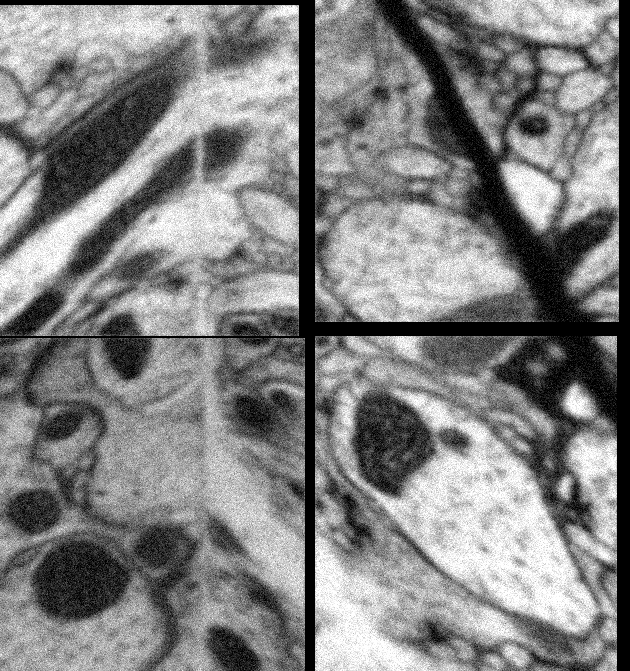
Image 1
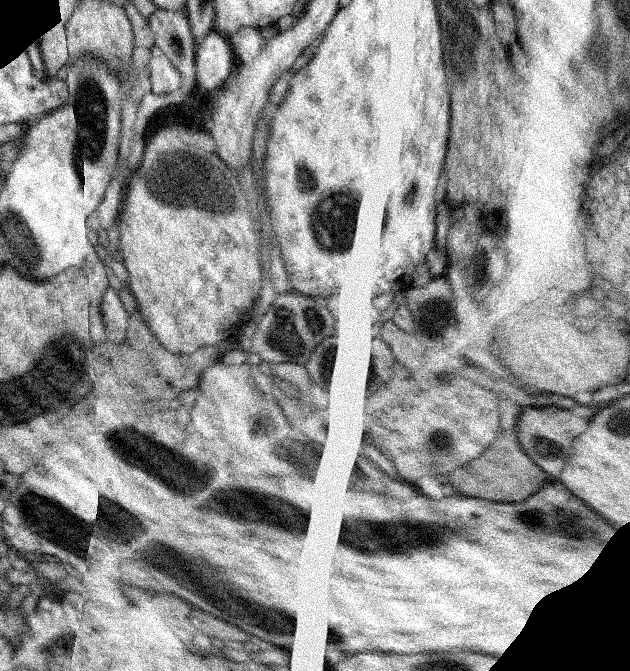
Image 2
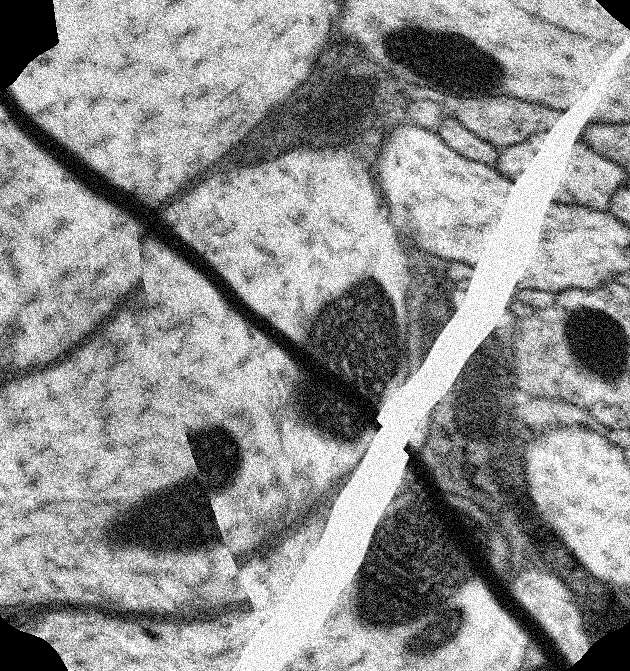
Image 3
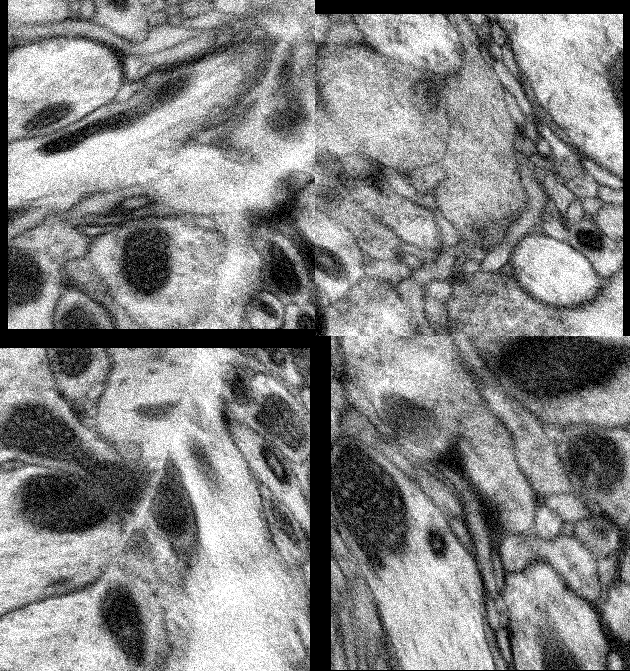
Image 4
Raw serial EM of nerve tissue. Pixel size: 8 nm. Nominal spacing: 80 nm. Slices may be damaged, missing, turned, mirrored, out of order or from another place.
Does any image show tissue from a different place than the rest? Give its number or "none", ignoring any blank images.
3

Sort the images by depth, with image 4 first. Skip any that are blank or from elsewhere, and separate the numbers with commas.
4, 1, 2

